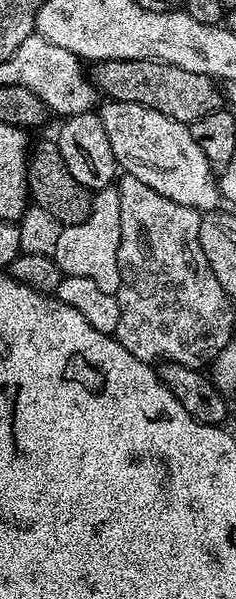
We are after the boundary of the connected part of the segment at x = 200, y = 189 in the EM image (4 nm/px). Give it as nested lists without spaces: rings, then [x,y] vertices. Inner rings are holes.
[[[106,100],[101,106],[100,117],[108,144],[112,144],[115,163],[121,169],[123,166],[129,177],[140,180],[140,184],[148,184],[148,188],[168,196],[173,202],[192,206],[199,212],[210,212],[217,207],[214,205],[220,202],[220,190],[215,175],[204,152],[200,152],[200,144],[192,140],[187,123],[172,120],[144,104]]]

